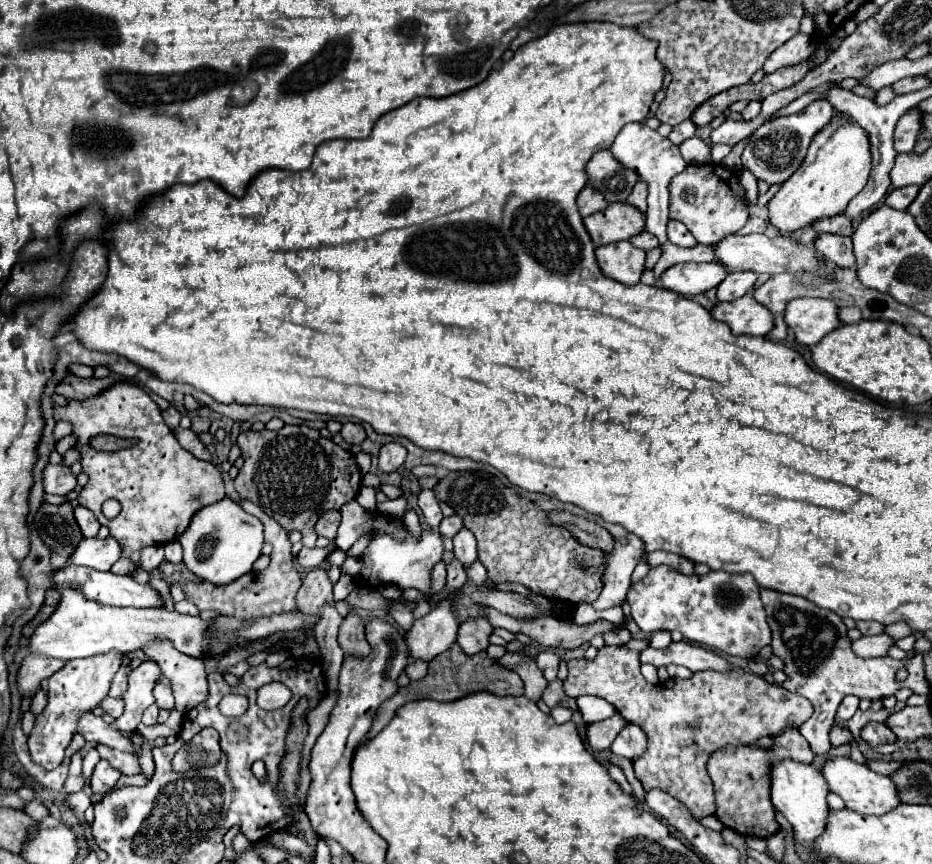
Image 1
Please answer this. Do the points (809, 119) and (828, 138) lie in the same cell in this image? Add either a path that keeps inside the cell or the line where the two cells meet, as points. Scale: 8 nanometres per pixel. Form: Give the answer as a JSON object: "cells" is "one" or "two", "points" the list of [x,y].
{"cells":"two","points":[[790,177],[804,163],[813,137],[816,137],[817,133],[820,133],[826,126],[829,126],[829,123],[836,116]]}

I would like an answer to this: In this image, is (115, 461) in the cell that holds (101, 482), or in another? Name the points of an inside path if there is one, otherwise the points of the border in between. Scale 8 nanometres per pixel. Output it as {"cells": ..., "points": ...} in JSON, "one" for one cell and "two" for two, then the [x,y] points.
{"cells":"one","points":[[93,469]]}

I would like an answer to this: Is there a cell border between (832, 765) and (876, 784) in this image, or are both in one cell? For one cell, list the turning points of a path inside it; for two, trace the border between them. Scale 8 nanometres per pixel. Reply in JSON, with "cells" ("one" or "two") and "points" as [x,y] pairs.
{"cells":"one","points":[[858,781]]}

